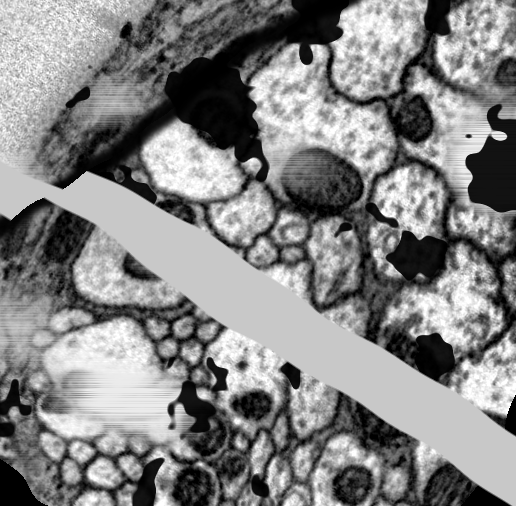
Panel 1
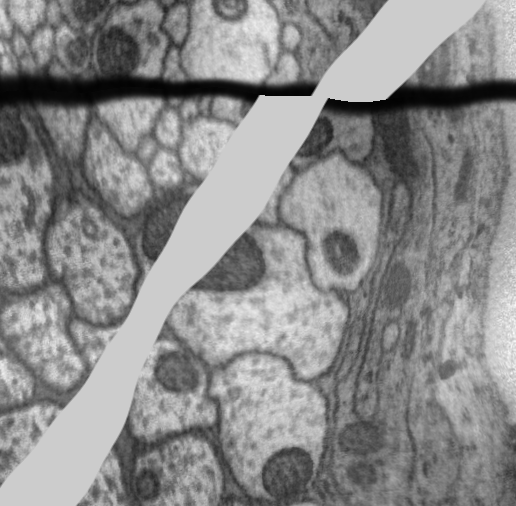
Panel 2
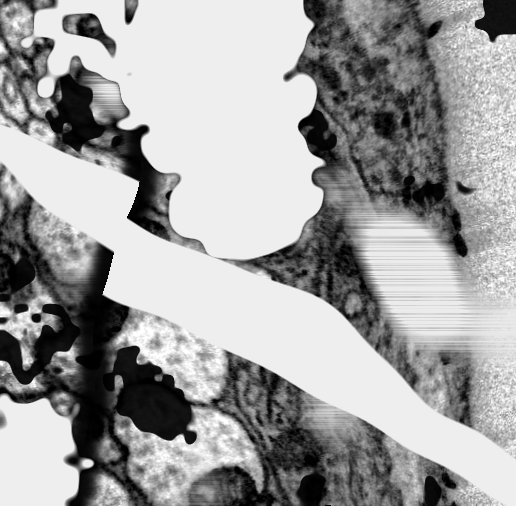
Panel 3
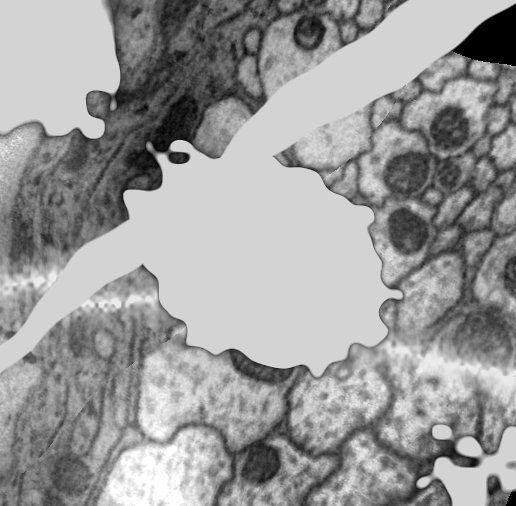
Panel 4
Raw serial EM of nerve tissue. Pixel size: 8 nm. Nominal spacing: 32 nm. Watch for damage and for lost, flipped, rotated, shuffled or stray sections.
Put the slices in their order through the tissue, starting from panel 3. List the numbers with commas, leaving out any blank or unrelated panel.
3, 1, 4, 2

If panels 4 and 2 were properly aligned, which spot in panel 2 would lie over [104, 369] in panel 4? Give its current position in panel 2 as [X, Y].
[384, 362]

